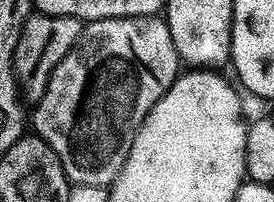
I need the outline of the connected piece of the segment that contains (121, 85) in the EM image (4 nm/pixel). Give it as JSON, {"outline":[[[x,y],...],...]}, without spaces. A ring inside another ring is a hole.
{"outline":[[[161,16],[109,17],[108,19],[100,19],[99,21],[91,21],[85,28],[83,28],[81,37],[79,37],[75,45],[68,51],[68,55],[64,55],[64,59],[60,59],[60,63],[54,68],[52,75],[48,79],[48,87],[44,91],[44,95],[33,106],[33,132],[37,134],[37,136],[43,137],[48,143],[48,147],[52,147],[52,151],[56,151],[56,155],[64,167],[67,178],[69,178],[73,184],[109,186],[114,178],[117,177],[118,172],[126,166],[130,148],[134,142],[134,137],[138,133],[138,128],[142,126],[142,120],[148,115],[148,111],[152,111],[152,107],[159,101],[159,99],[166,94],[167,87],[174,82],[174,79],[178,76],[179,72],[180,58],[176,51],[176,47],[172,43],[170,28],[166,26],[166,22]]]}

